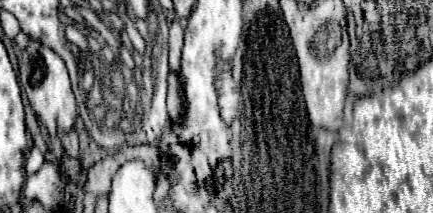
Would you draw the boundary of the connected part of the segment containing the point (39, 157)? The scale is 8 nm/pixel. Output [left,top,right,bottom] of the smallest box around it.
[25,148,43,176]

